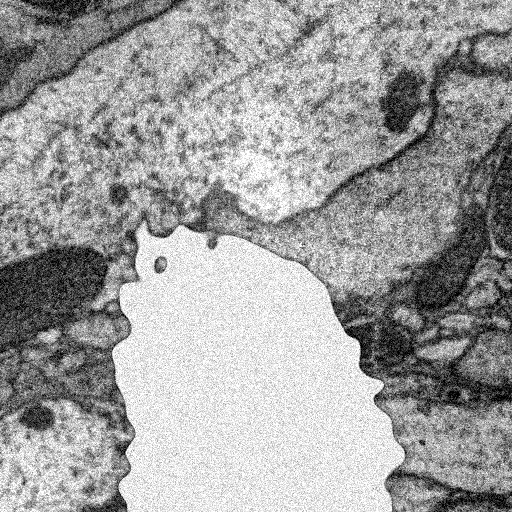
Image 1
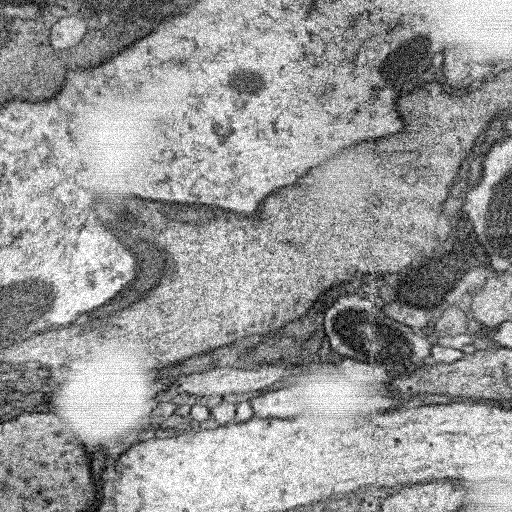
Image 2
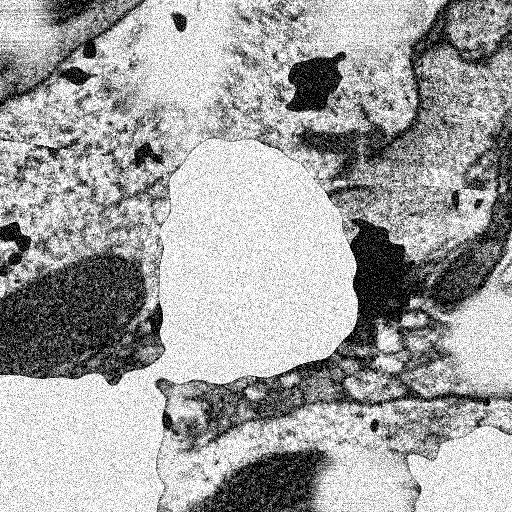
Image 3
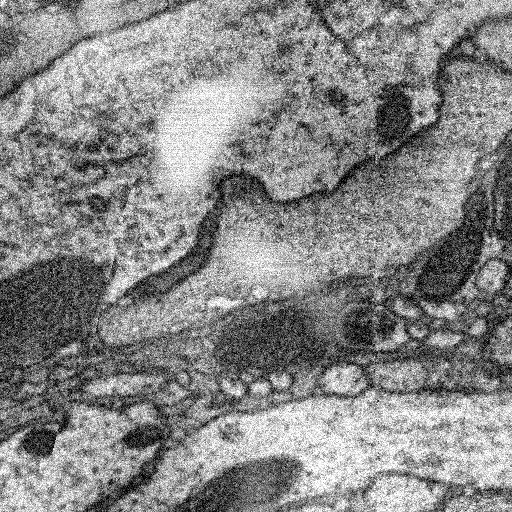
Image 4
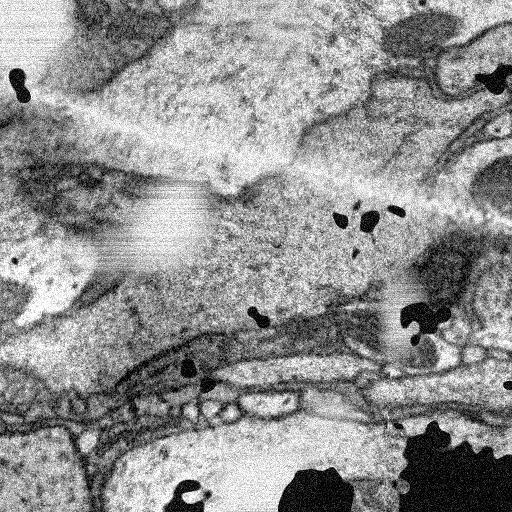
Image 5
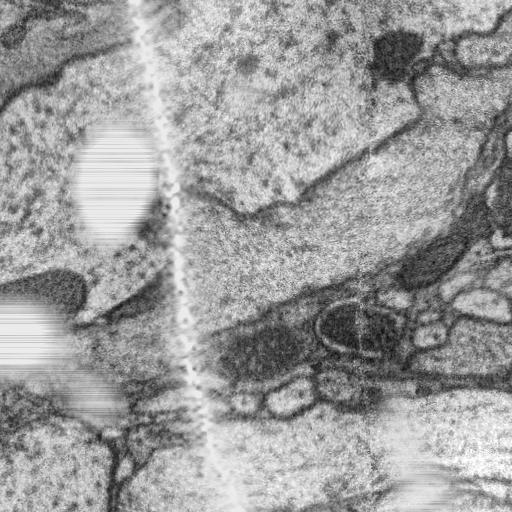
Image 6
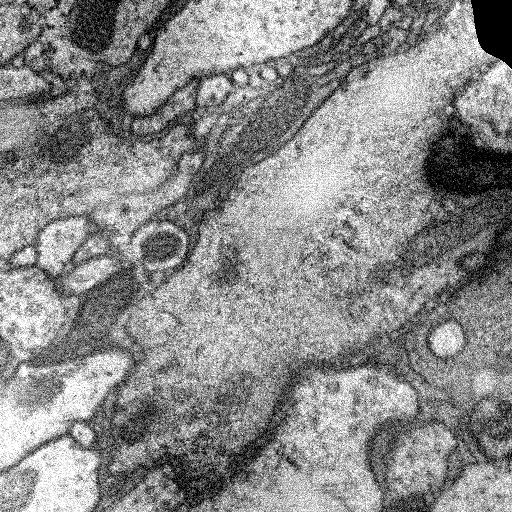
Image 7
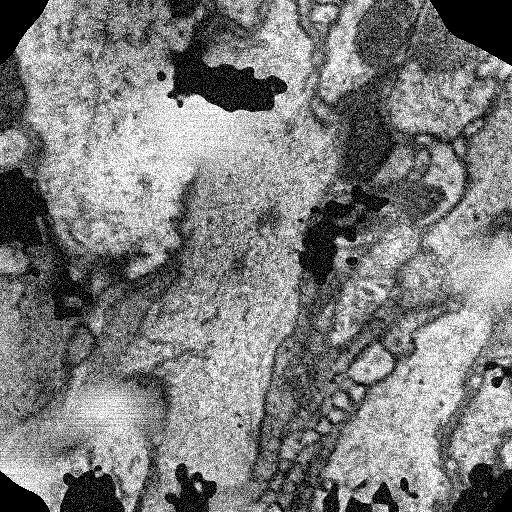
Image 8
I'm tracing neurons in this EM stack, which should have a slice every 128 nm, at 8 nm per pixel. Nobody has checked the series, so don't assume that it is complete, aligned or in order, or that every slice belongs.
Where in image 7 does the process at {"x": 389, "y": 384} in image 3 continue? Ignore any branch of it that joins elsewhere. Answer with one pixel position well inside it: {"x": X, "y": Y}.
{"x": 212, "y": 90}

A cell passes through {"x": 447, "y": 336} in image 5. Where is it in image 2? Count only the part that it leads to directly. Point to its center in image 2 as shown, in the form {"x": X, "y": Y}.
{"x": 455, "y": 322}

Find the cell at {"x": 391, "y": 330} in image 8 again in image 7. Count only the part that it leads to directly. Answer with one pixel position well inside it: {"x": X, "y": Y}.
{"x": 182, "y": 101}

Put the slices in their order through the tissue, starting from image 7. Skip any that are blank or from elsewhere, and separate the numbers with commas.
7, 8, 5, 2, 6, 1, 4, 3

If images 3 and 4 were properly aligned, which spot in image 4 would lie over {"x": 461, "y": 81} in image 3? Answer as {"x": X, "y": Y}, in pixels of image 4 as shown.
{"x": 494, "y": 83}

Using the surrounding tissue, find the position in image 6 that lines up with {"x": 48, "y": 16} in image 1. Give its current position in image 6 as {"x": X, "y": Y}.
{"x": 39, "y": 0}

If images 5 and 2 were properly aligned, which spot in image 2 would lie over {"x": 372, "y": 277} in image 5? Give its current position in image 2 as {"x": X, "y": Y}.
{"x": 356, "y": 269}

